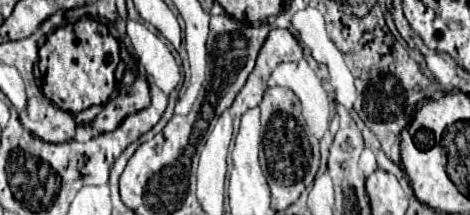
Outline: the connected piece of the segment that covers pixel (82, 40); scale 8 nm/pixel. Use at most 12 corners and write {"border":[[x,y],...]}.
{"border":[[80,19],[40,47],[44,95],[68,113],[104,105],[118,41]]}

